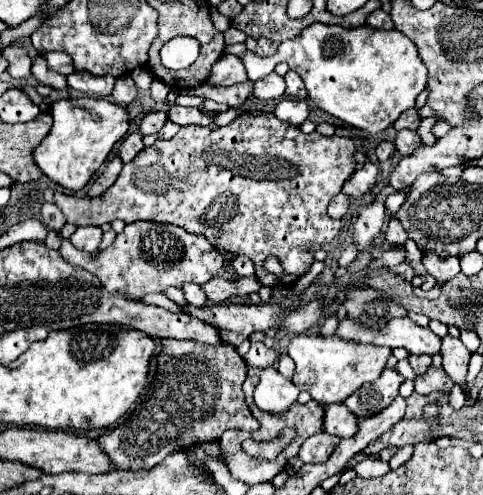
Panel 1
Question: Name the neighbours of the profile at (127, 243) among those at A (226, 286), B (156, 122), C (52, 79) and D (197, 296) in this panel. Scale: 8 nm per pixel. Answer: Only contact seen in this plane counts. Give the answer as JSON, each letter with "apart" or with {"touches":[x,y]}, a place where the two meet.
{"A":{"touches":[209,280]},"B":"apart","C":"apart","D":{"touches":[191,282]}}

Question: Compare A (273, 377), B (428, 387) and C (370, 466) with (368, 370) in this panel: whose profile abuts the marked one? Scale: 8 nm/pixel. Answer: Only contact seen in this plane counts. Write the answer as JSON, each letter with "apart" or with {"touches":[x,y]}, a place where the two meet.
{"A":{"touches":[295,384]},"B":"apart","C":"apart"}

